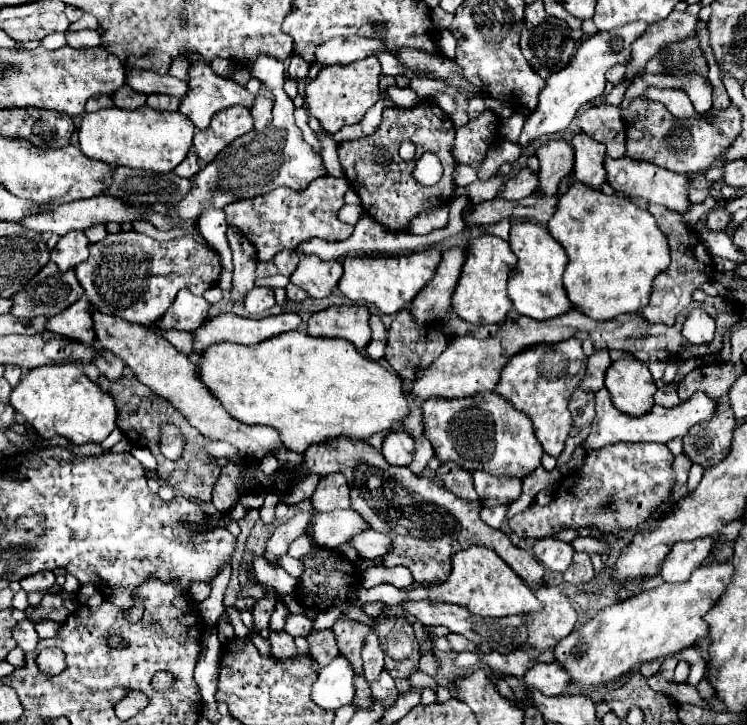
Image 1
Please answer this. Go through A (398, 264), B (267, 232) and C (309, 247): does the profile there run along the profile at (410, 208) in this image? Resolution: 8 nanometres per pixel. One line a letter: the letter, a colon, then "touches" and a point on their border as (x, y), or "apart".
A: apart
B: touches (348, 180)
C: touches (382, 225)

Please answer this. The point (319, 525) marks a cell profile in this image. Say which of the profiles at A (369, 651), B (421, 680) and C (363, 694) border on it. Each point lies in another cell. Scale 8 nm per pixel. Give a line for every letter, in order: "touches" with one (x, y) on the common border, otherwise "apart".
A: apart
B: apart
C: apart

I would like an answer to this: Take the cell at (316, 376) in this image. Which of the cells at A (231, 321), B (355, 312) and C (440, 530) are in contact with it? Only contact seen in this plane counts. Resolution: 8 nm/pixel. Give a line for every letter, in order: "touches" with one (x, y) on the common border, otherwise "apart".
A: touches (248, 344)
B: touches (334, 337)
C: touches (335, 438)

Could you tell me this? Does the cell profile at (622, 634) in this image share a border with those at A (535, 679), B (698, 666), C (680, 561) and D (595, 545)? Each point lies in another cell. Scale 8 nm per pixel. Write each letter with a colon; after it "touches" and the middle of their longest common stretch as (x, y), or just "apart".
A: touches (565, 669)
B: touches (685, 648)
C: touches (688, 579)
D: apart

